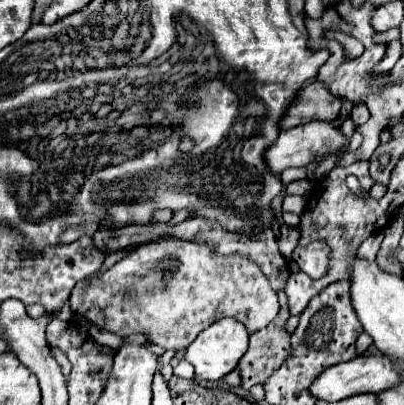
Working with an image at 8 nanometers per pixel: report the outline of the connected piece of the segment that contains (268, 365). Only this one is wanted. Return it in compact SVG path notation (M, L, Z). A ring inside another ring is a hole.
M284 289L276 291L280 297L278 317L264 329L250 335L250 347L240 359L242 387L250 389L256 383L264 383L274 369L278 369L286 357L290 357L290 335L286 331L286 321L290 317Z

